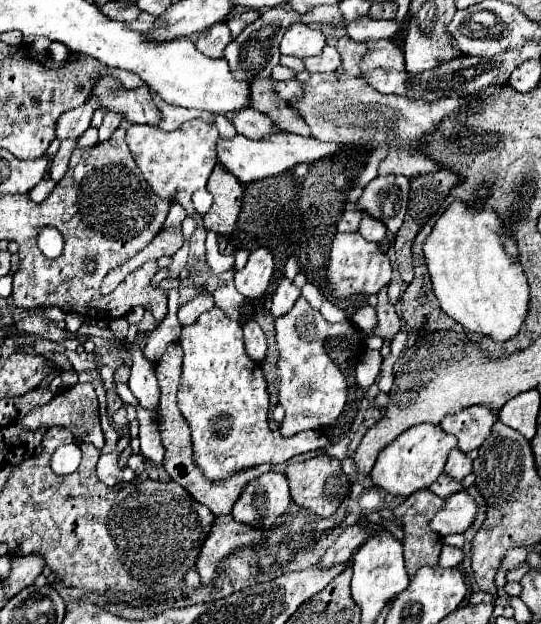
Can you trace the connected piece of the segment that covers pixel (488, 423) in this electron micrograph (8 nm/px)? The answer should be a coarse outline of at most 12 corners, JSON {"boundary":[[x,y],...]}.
{"boundary":[[468,406],[440,426],[462,452],[480,448],[498,414]]}

